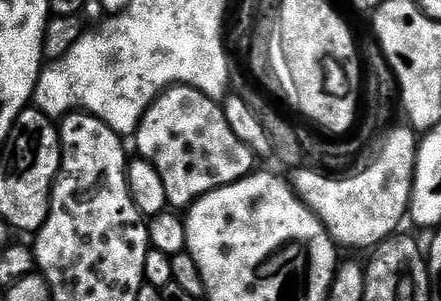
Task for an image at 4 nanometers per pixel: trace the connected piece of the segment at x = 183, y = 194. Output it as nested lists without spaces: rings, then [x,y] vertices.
[[[173,85],[153,100],[152,107],[146,111],[139,123],[135,134],[136,141],[136,156],[151,163],[151,167],[159,171],[159,179],[163,179],[169,205],[177,211],[184,210],[198,198],[219,187],[241,181],[255,169],[255,155],[247,147],[247,143],[242,143],[236,137],[235,131],[231,131],[231,123],[227,123],[222,102],[212,101],[210,97],[203,95],[203,91],[190,85]]]

